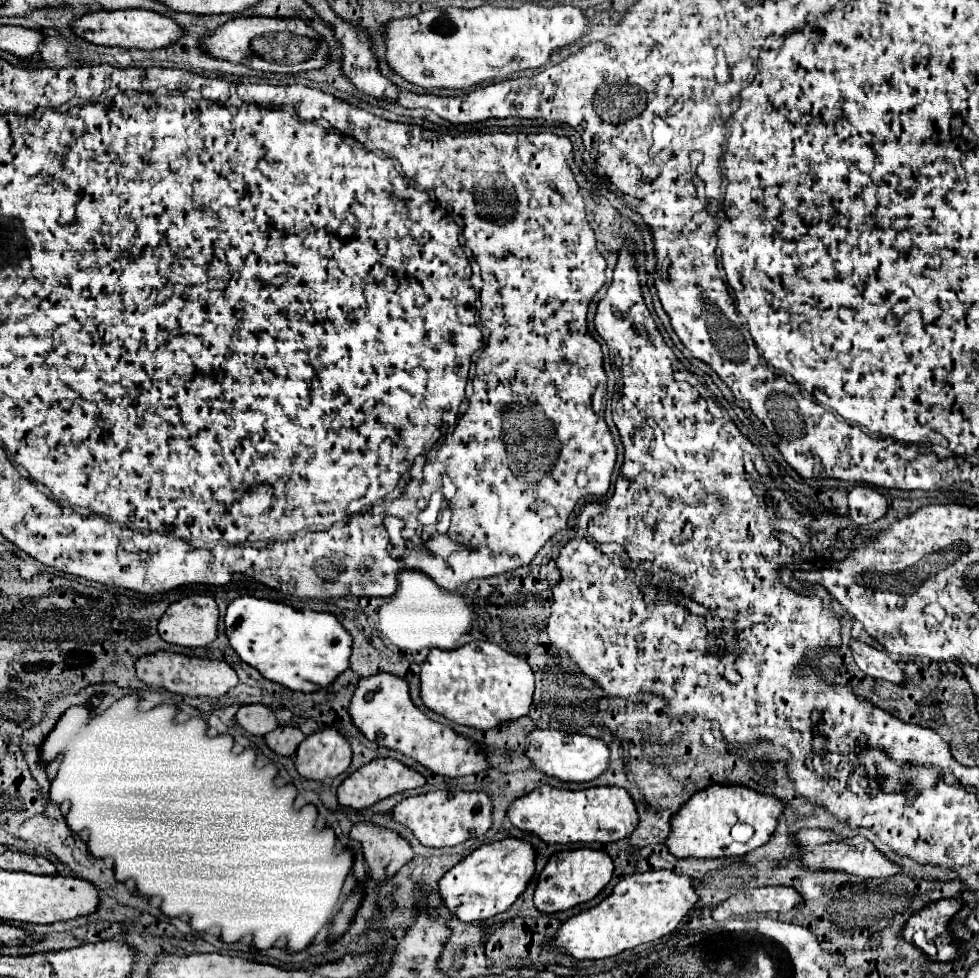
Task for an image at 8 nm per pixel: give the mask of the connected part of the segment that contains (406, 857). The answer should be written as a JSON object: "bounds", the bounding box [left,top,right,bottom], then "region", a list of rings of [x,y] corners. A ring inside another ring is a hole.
{"bounds":[350,822,414,882],"region":[[[372,822],[354,824],[350,838],[362,844],[364,858],[370,866],[370,876],[380,882],[392,878],[406,862],[414,858],[408,840],[398,836],[394,830],[376,826]]]}

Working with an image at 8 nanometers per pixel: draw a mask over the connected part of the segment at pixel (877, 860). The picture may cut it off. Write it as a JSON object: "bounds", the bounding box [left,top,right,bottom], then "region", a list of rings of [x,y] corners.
{"bounds":[796,830,902,878],"region":[[[802,830],[796,836],[796,842],[802,848],[804,864],[810,868],[832,868],[832,870],[844,870],[860,878],[888,878],[902,872],[902,866],[888,860],[868,838],[864,836],[840,836],[832,830]]]}

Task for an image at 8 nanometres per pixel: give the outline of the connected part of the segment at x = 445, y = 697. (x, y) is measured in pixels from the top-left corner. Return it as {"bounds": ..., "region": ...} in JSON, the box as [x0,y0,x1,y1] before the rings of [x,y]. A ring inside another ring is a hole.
{"bounds":[420,640,534,730],"region":[[[488,640],[470,642],[458,650],[430,650],[422,664],[420,682],[422,700],[430,710],[456,724],[480,730],[526,716],[534,694],[534,672],[528,662]]]}

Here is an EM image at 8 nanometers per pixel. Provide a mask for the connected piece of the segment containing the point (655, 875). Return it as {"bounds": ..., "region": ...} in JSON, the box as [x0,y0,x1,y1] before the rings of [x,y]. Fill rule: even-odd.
{"bounds":[556,870,698,960],"region":[[[652,870],[622,878],[614,892],[598,906],[574,914],[562,924],[556,934],[556,948],[576,960],[598,960],[616,956],[638,944],[658,940],[672,930],[694,910],[698,896],[690,876],[680,876],[670,870]]]}

